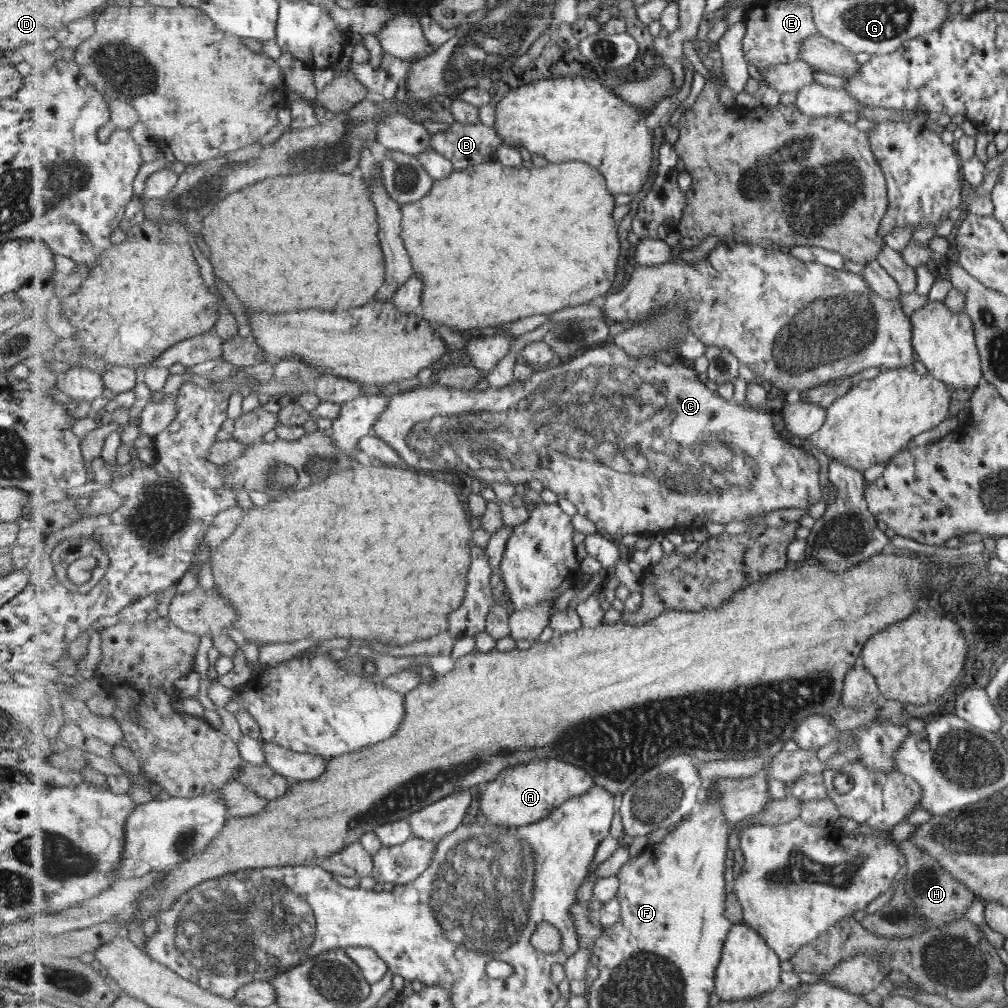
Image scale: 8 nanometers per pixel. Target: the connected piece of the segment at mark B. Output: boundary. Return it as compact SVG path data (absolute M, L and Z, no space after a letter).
M456 121L450 124L446 131L435 133L432 136L432 149L451 160L456 171L494 162L500 144L496 130L483 123L465 124Z

